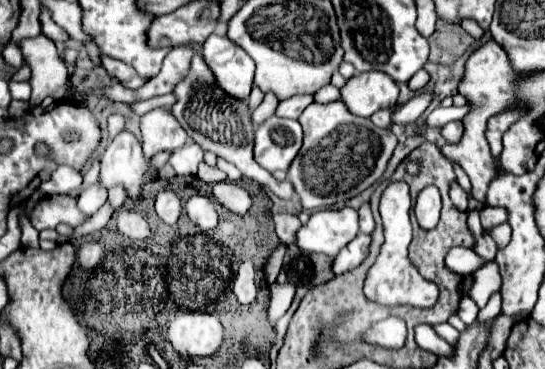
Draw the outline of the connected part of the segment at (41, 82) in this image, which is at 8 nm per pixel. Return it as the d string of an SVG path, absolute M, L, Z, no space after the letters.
M39 34L21 42L23 58L29 62L33 70L33 92L31 92L31 106L39 106L43 98L51 96L55 100L67 98L71 90L71 78L65 62L59 58L55 44Z

